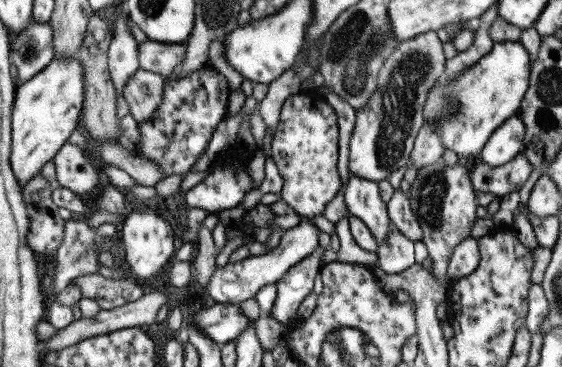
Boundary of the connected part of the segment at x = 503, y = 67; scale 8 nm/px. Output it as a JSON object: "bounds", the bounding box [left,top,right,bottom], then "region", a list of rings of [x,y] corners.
{"bounds":[424,41,528,158],"region":[[[519,41],[494,42],[486,55],[453,79],[445,79],[443,74],[438,78],[424,102],[424,122],[440,122],[445,149],[466,158],[478,154],[494,129],[518,114],[528,87],[528,63],[528,53]]]}

